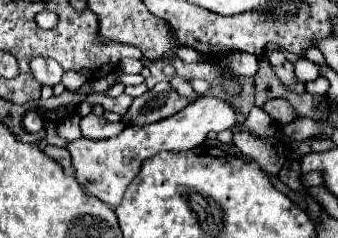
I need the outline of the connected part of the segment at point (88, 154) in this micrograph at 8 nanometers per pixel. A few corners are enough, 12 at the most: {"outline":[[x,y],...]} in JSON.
{"outline":[[199,97],[171,119],[67,145],[79,185],[117,207],[141,161],[237,125]]}

